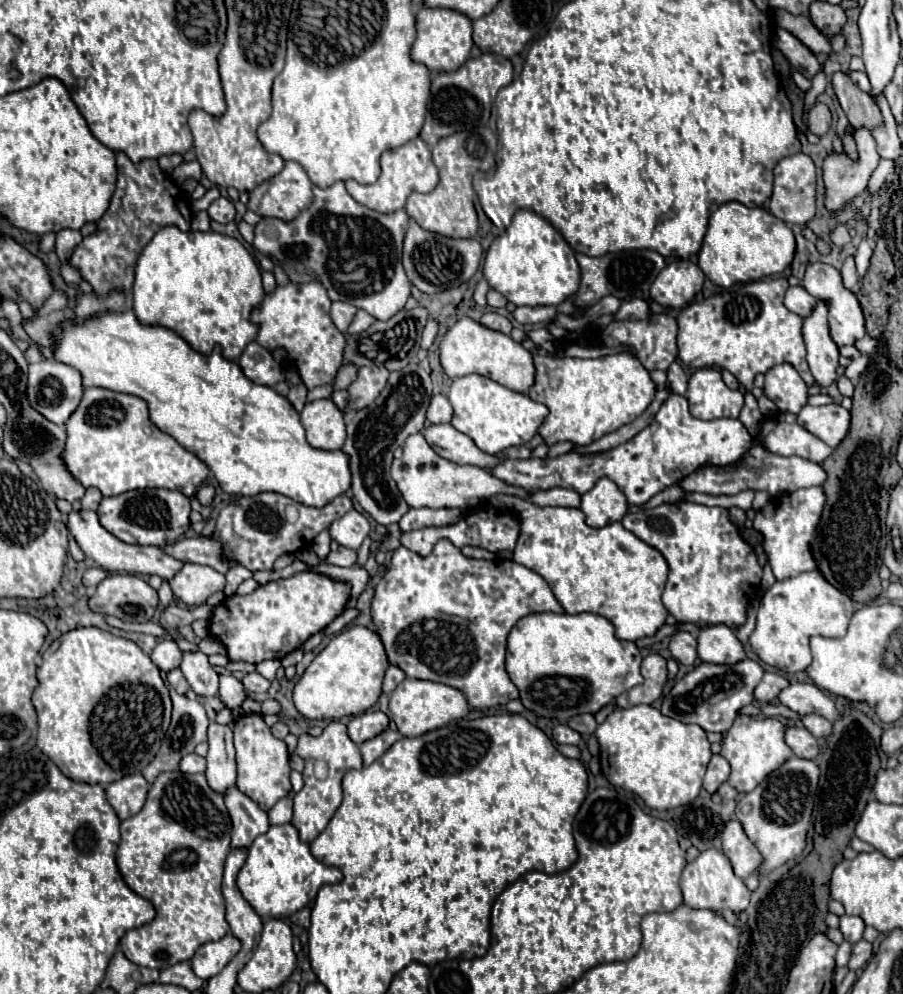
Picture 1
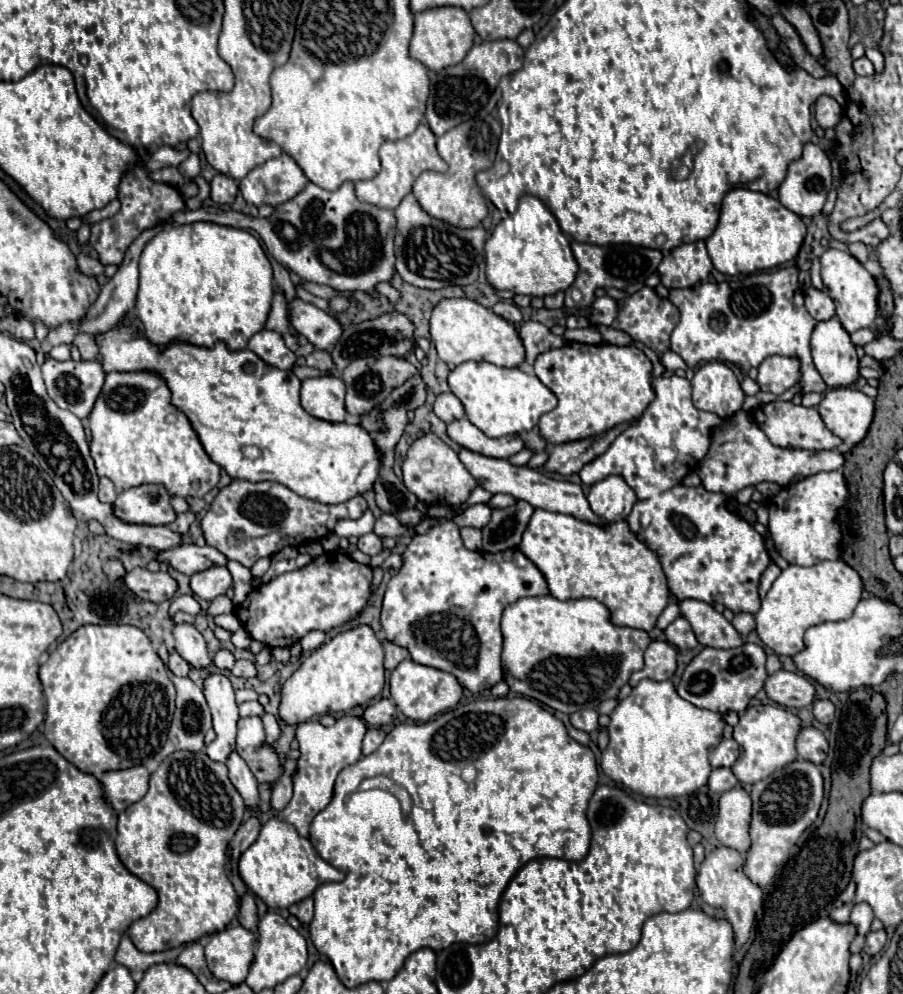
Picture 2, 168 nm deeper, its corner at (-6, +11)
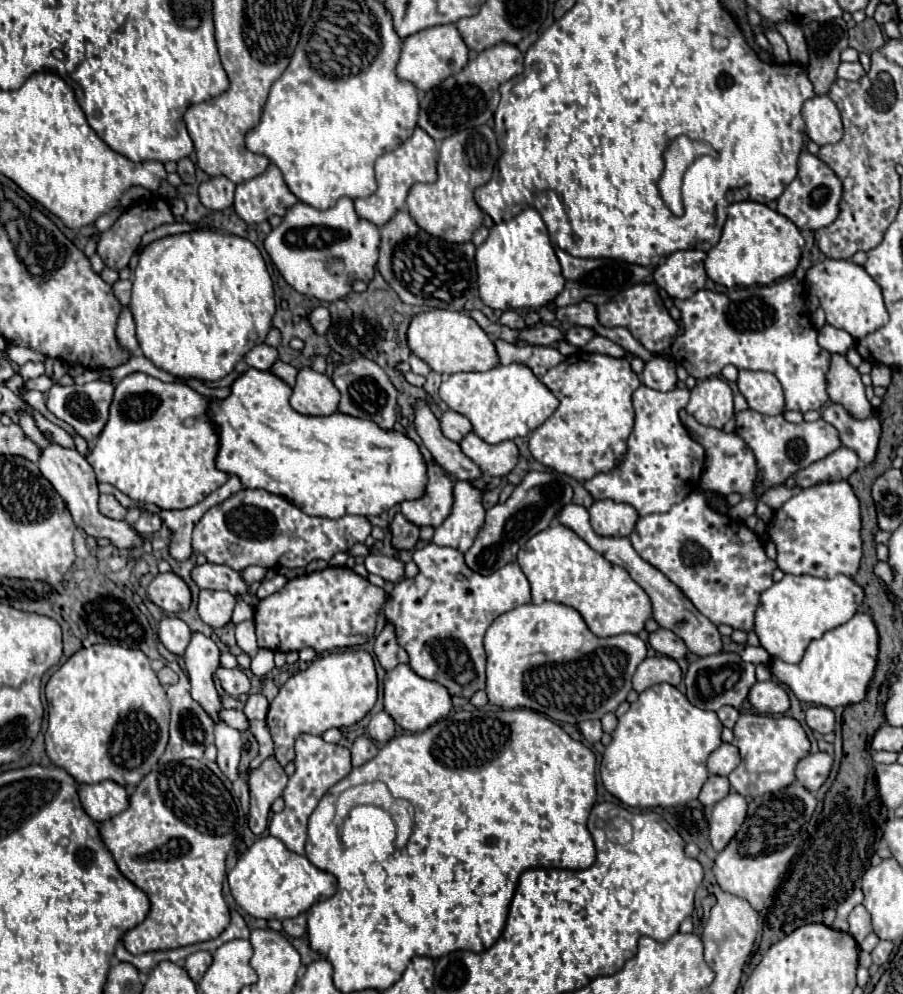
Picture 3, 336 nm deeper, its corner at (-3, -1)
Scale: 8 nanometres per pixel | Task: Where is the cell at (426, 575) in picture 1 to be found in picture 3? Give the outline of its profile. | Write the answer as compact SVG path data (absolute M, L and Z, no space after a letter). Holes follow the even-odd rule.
M429 542L423 548L417 548L413 552L413 562L417 564L419 574L411 580L397 582L385 602L387 624L395 628L397 642L409 654L409 666L413 668L415 674L443 684L451 696L471 698L475 692L485 688L485 664L487 664L483 648L485 632L501 612L509 612L509 608L517 608L521 604L531 602L529 580L521 572L517 562L509 562L507 566L499 568L489 576L481 576L471 568L467 568L461 552L457 552L455 548L437 546L433 542Z

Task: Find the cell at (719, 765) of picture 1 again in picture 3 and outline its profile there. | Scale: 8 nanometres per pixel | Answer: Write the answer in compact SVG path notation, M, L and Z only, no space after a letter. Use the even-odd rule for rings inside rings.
M721 744L707 760L707 770L709 774L717 774L717 776L729 776L737 764L741 762L739 758L739 750L733 744Z

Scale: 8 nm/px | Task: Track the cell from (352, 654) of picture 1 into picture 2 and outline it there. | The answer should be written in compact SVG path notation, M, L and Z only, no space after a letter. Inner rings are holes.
M358 626L336 634L330 642L316 648L300 668L284 682L280 692L278 718L296 726L328 712L346 712L376 698L384 688L384 648L370 626Z

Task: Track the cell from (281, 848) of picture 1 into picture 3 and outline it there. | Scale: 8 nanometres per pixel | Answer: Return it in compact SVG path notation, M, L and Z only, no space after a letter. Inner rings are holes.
M275 836L259 838L229 872L229 886L235 902L255 918L293 918L307 912L315 902L327 900L337 892L337 880L333 874L315 868L305 856L299 856L285 848Z

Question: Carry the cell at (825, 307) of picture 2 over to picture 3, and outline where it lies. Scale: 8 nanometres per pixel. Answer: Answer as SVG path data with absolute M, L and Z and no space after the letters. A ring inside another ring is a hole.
M825 324L823 328L819 328L819 330L817 330L817 336L819 336L819 344L821 344L827 352L845 354L845 352L855 344L855 340L853 340L845 330L833 328L831 324Z

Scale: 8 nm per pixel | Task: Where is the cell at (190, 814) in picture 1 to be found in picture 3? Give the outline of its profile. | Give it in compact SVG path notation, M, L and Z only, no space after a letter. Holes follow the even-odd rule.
M175 760L169 764L161 764L157 770L149 772L141 784L131 792L131 804L125 812L117 814L115 818L107 820L101 824L101 838L105 842L105 846L109 848L109 852L113 854L121 874L133 882L137 888L141 888L149 900L151 900L151 910L147 914L147 918L137 926L131 928L125 936L123 936L123 944L131 954L145 954L145 952L155 952L155 950L173 950L173 948L181 948L181 946L189 946L189 944L197 944L197 942L205 942L211 938L217 938L229 924L229 906L223 898L221 892L221 884L223 884L223 868L225 868L225 860L227 854L233 846L233 840L237 836L237 806L233 808L233 796L229 794L229 790L223 786L223 782L199 760Z

